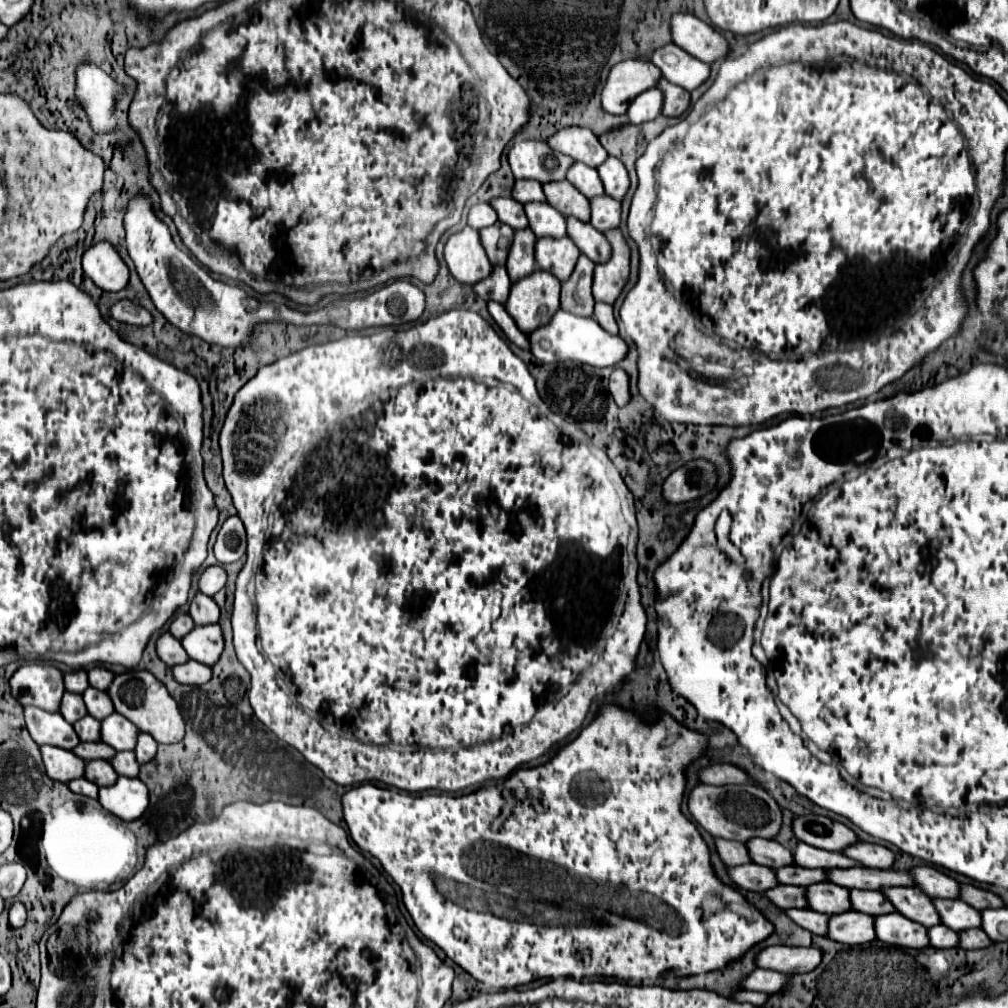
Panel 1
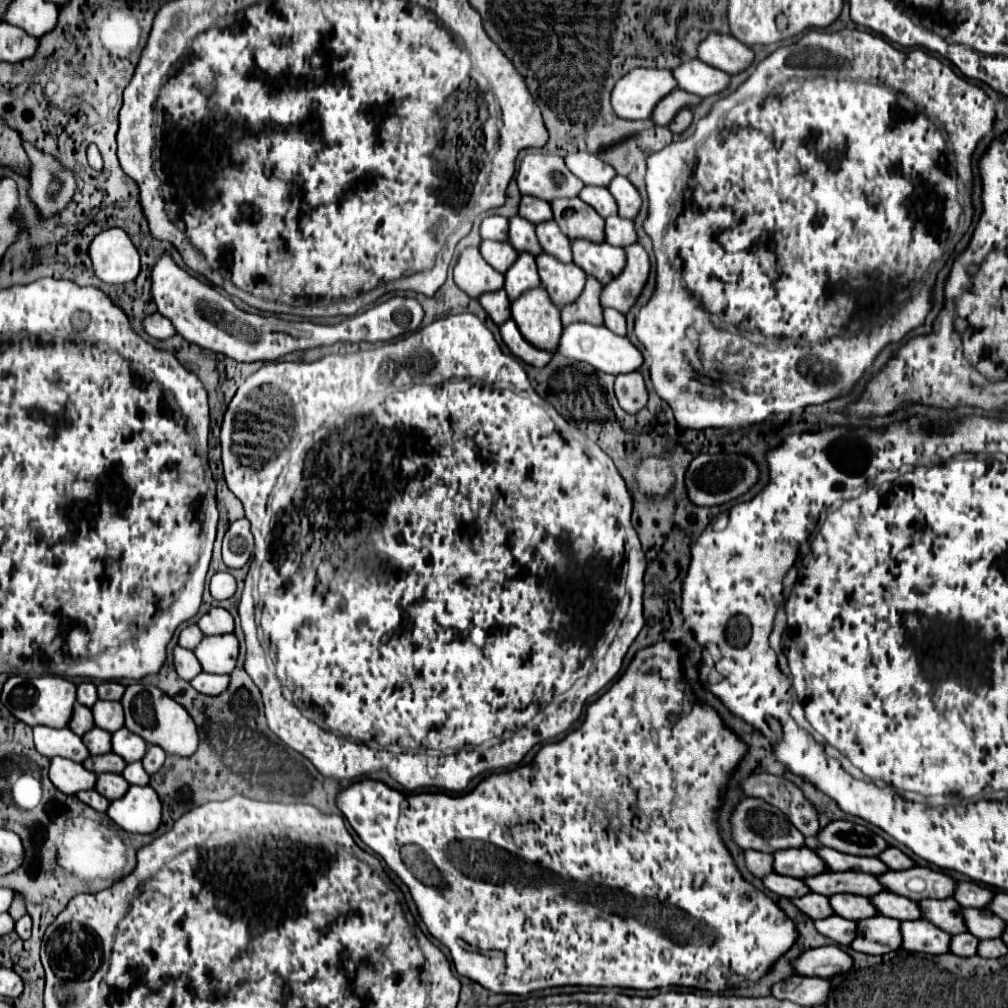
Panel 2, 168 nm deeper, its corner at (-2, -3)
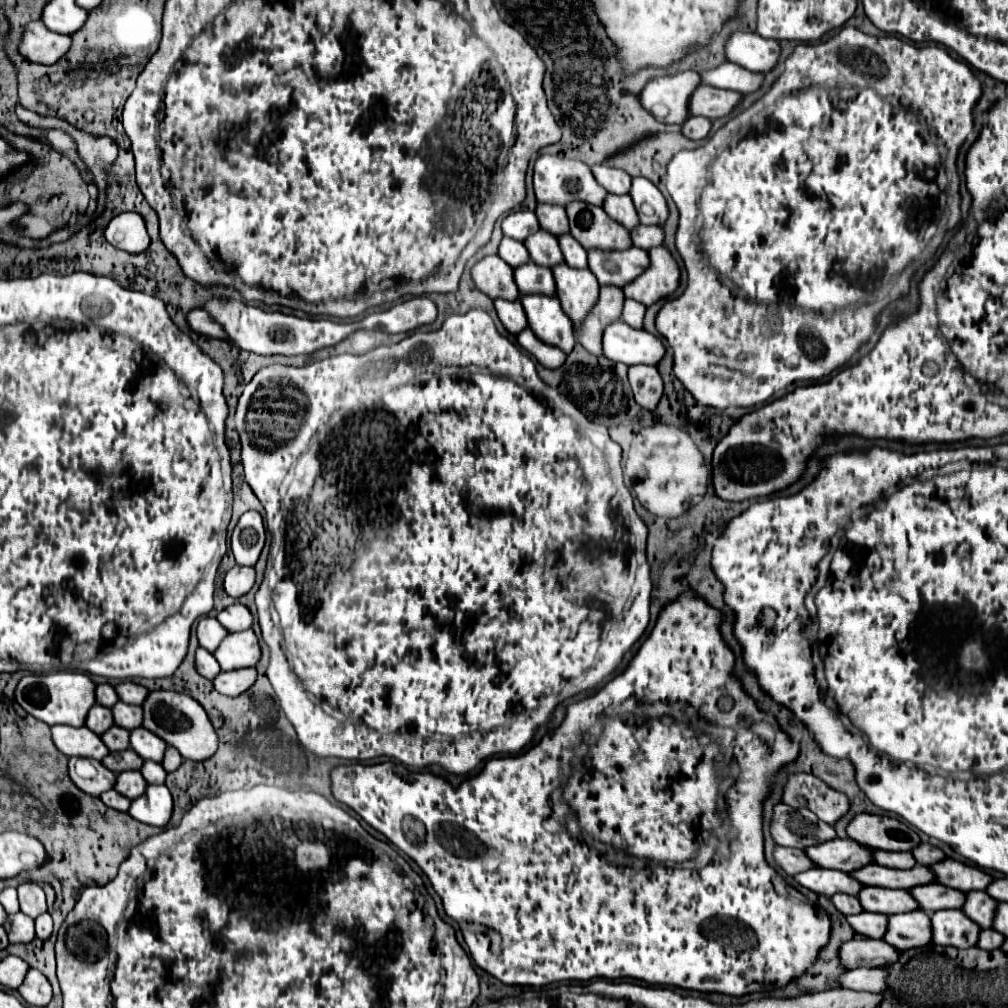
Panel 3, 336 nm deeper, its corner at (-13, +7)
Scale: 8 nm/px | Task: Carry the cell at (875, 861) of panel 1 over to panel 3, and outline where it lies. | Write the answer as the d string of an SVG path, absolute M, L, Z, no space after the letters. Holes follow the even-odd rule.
M920 844L918 848L914 848L914 858L918 864L924 864L924 866L932 866L932 864L938 864L942 862L946 856L940 848L932 846L932 844Z

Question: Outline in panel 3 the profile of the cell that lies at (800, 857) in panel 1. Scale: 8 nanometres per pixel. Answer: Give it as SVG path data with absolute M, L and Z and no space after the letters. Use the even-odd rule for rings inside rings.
M874 850L874 862L882 864L886 868L900 868L908 870L916 866L916 858L912 852L886 852L886 850Z

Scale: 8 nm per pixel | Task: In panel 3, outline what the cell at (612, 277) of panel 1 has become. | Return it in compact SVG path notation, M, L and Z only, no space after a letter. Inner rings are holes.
M658 246L648 250L650 268L624 288L626 298L634 298L644 306L670 296L680 286L680 268L668 248Z

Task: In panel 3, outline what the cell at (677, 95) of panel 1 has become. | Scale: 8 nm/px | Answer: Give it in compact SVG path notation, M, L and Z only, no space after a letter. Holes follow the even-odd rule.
M692 116L692 120L686 120L682 126L682 134L690 140L704 140L712 128L712 122L702 116Z

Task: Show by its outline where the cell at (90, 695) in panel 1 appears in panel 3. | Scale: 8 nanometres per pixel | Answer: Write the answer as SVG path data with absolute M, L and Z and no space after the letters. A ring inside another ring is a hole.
M118 702L112 708L112 712L114 712L114 722L120 728L134 730L134 728L142 726L142 706L132 706L132 704L126 704L126 702Z

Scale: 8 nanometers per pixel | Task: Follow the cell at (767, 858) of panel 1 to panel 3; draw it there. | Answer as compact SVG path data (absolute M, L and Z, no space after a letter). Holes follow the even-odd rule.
M836 838L818 846L812 846L806 850L806 854L814 860L814 864L822 868L842 870L842 872L854 872L874 862L872 852L868 846L854 842L852 838Z

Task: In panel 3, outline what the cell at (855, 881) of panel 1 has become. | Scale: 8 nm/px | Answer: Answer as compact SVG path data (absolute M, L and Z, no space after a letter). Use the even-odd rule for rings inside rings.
M946 858L944 862L938 862L930 866L932 872L936 872L936 882L956 888L960 892L972 892L972 890L986 890L990 882L994 880L990 874L976 866L968 866L964 862Z

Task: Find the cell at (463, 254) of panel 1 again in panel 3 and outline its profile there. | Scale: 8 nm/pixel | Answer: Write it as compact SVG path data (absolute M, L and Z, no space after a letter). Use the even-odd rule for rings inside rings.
M486 256L472 268L474 284L492 300L518 300L520 292L514 284L514 270L498 256Z

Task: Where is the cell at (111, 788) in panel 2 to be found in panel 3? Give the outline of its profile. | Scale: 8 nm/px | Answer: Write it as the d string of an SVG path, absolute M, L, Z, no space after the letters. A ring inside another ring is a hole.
M122 772L118 774L114 790L120 792L122 796L128 796L130 800L140 798L146 792L146 780L140 776L140 772Z

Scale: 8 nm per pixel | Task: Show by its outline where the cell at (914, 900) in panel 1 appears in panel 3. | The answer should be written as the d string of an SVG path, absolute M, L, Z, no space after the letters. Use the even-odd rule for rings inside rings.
M970 892L966 894L966 904L962 910L980 928L992 928L996 908L998 908L998 900L992 898L988 892Z

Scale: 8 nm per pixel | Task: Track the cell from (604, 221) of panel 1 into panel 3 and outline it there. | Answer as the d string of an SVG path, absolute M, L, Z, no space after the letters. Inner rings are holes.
M640 224L632 232L632 242L634 242L634 246L638 246L642 250L662 246L664 244L664 230L660 226L644 226L644 224Z

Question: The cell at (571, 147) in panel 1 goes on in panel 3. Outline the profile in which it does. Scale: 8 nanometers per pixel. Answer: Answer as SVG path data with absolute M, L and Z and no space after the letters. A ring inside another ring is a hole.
M602 164L592 166L594 178L610 192L610 194L628 194L630 186L632 186L632 178L630 174L616 170L616 168L608 168Z

